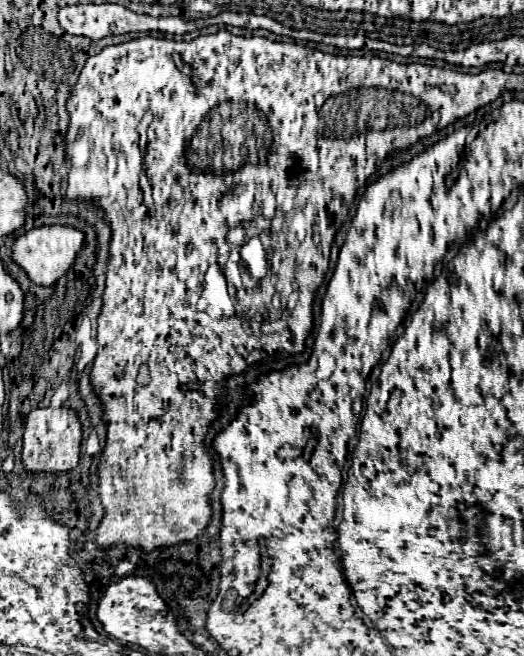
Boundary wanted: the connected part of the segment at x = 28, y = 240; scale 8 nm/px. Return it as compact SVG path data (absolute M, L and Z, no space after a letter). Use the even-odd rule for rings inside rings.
M37 227L19 235L11 245L11 259L27 273L27 277L37 285L53 285L67 269L73 265L79 247L83 245L83 233L73 227Z

